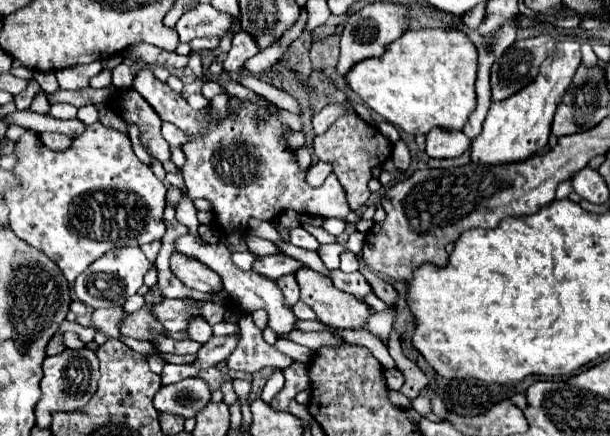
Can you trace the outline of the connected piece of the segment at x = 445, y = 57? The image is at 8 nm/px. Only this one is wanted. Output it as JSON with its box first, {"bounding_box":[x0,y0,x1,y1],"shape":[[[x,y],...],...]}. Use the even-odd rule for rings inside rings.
{"bounding_box":[346,29,476,135],"shape":[[[418,29],[418,31],[406,31],[400,39],[390,43],[382,57],[376,59],[364,59],[352,67],[346,75],[348,87],[372,107],[382,119],[386,119],[390,125],[412,133],[412,135],[426,135],[432,127],[444,127],[444,129],[456,129],[460,131],[468,119],[468,115],[476,107],[476,47],[466,37],[466,33],[458,29]]]}

